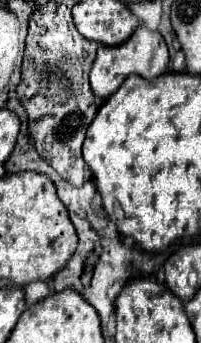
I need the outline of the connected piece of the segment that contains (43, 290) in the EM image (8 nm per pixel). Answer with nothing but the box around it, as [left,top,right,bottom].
[24,280,50,304]

